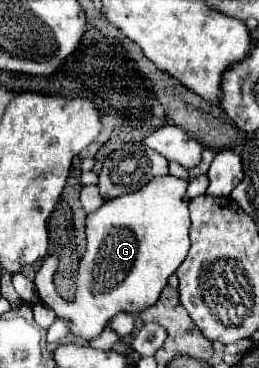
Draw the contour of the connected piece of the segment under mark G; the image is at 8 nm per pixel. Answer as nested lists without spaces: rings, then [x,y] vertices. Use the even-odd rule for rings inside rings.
[[[160,175],[146,183],[134,193],[120,195],[116,199],[104,201],[94,213],[86,217],[86,251],[78,261],[76,269],[76,299],[64,301],[54,287],[54,273],[58,269],[58,255],[48,255],[40,269],[36,271],[36,291],[44,305],[48,305],[58,317],[72,321],[72,333],[82,339],[94,339],[102,333],[104,325],[120,311],[140,313],[142,309],[154,305],[166,287],[168,277],[184,261],[190,249],[190,216],[188,205],[190,197],[186,193],[188,181],[176,175]]]

